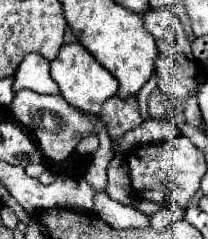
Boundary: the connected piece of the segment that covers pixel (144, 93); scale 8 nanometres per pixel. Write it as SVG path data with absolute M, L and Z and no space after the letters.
M152 76L144 86L142 86L142 90L140 90L140 94L138 94L138 104L140 104L140 114L144 116L144 120L148 118L148 112L146 112L146 100L148 100L148 96L150 96L150 92L156 88L156 76Z

